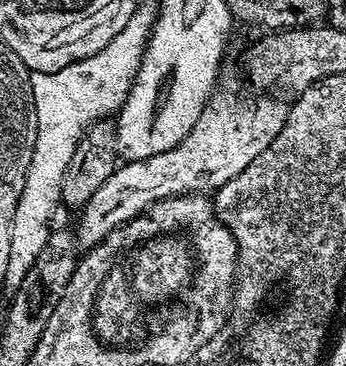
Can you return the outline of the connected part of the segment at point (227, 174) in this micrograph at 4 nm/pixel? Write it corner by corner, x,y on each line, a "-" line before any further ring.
211,100
207,101
195,127
177,147
149,159
124,162
115,169
111,177
92,195
78,214
79,225
73,233
78,246
85,251
94,248
117,227
132,221
157,201
169,197
214,194
230,179
236,178
241,171
249,167
249,164
273,143
273,139
281,133
285,125
289,109
289,105
283,109
211,109

